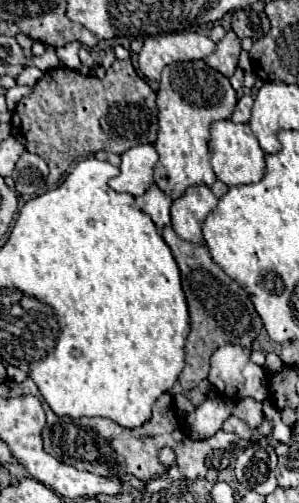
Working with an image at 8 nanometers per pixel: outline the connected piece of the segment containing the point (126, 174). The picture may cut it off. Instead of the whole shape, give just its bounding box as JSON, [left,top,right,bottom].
[110,144,158,196]

